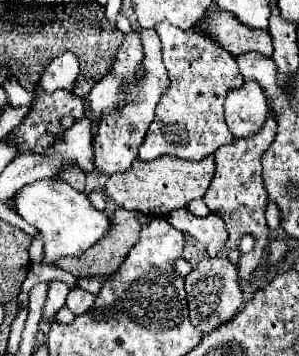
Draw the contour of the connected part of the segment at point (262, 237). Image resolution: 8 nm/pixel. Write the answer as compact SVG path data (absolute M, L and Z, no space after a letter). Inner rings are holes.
M269 112L267 122L259 132L255 132L249 138L237 138L231 146L221 146L215 150L215 176L211 180L211 186L207 194L203 196L203 202L209 206L213 214L219 214L227 224L227 246L219 252L219 256L227 256L229 250L237 250L243 234L253 234L257 238L255 250L251 254L243 254L239 260L239 280L243 286L249 286L257 274L257 270L263 268L267 258L267 244L269 244L269 226L265 222L265 206L267 206L267 190L263 182L263 170L261 170L261 156L267 146L271 146L273 138L277 134L277 124L273 112Z

